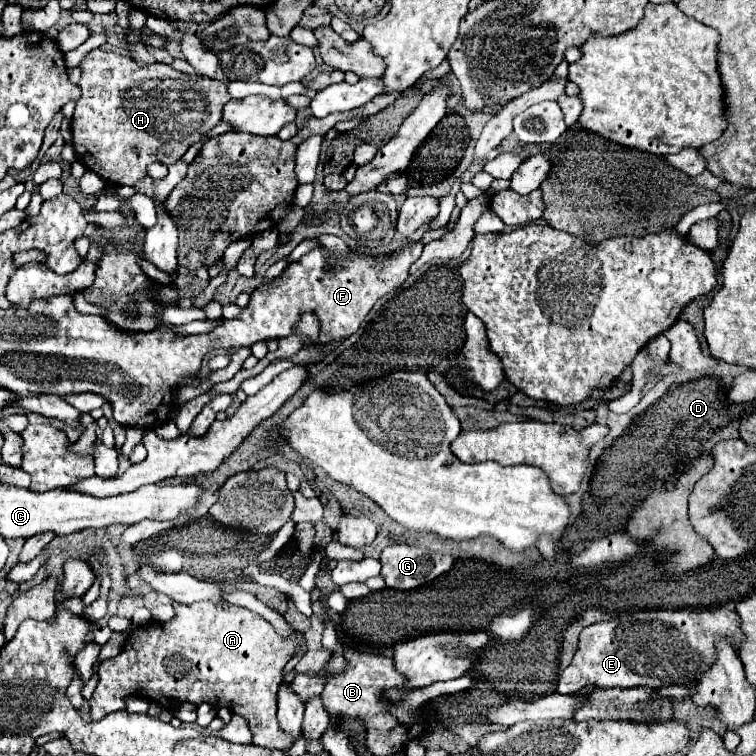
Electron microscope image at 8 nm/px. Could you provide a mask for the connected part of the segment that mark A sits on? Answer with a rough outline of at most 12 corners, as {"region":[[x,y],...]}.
{"region":[[179,604],[103,662],[93,720],[127,696],[209,702],[289,748],[291,658],[259,614]]}

